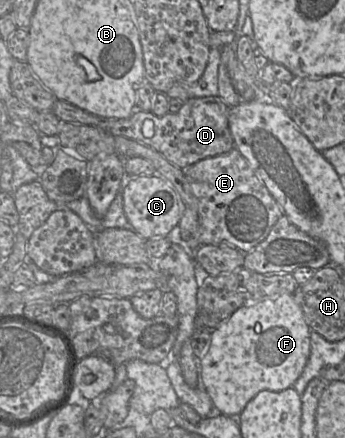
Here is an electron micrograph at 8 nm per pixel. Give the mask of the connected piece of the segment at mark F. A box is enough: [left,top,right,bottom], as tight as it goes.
[200,293,310,415]

